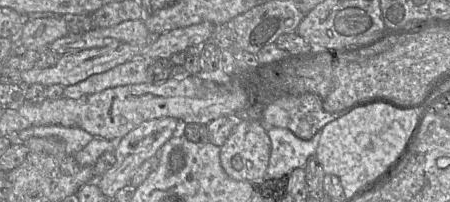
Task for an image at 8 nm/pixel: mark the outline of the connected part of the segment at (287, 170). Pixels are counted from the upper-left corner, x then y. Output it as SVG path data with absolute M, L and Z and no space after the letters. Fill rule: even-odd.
M267 127L267 132L272 143L272 151L269 165L265 176L265 182L269 180L287 178L296 168L304 168L309 157L316 155L316 150L322 136L321 130L318 131L310 140L298 138L288 128Z

